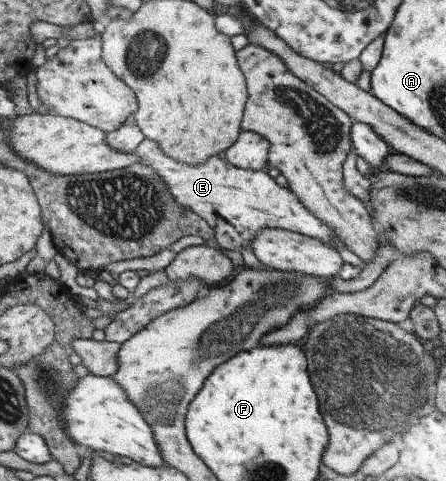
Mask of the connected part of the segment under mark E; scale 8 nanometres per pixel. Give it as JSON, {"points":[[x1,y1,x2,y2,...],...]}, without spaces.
{"points":[[146,138,140,145,134,153,164,178,179,205,197,213,213,227,215,243,223,249,253,251,254,239,266,227,299,232,331,244,334,248,337,247,337,240,342,241,328,223,321,221,301,203,296,192,289,186,285,188,278,185,266,169,240,168,229,163,223,155,214,155,203,165,189,165,165,155,160,144,152,139]]}

